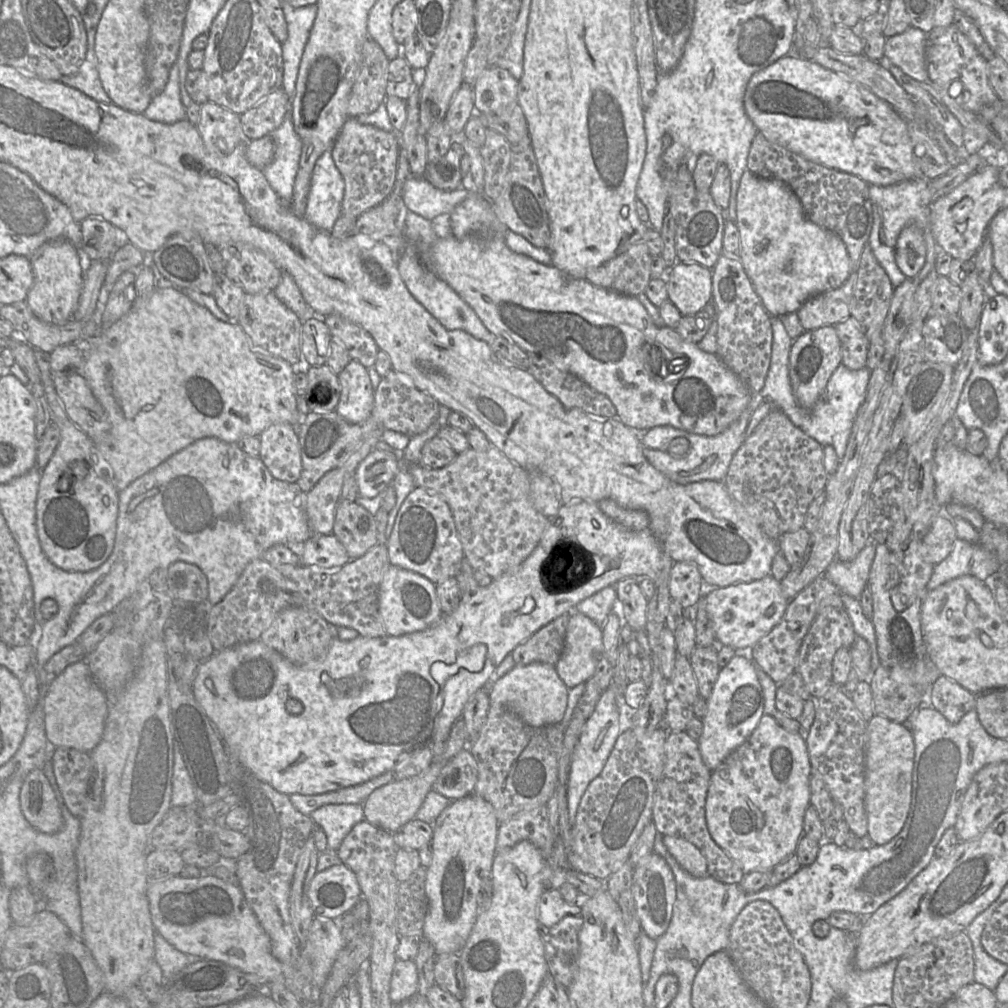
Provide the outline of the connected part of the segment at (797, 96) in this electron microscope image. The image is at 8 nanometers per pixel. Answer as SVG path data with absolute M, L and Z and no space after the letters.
M791 52L750 78L744 108L765 138L825 167L858 176L869 185L890 186L923 176L913 152L907 121L859 83Z

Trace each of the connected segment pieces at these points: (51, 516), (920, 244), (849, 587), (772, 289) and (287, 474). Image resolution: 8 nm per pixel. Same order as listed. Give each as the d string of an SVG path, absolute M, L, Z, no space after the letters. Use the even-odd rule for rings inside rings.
M34 349L34 357L41 372L41 383L50 409L51 422L56 423L60 429L60 442L47 466L41 470L41 480L36 500L38 538L44 554L55 566L70 572L91 571L101 566L108 559L115 544L119 492L114 484L114 472L111 465L98 453L94 441L67 416L63 402L55 390L49 353ZM60 480L67 480L70 486L67 491L58 489Z
M914 224L904 227L897 238L895 260L907 278L915 278L922 270L926 252L922 230Z
M870 541L852 561L844 562L835 559L827 567L824 575L842 593L860 600L860 596L868 585L869 574L875 555L876 544Z
M746 169L736 196L736 225L740 233L738 259L772 317L797 312L809 298L840 288L851 273L851 261L842 239L810 221L796 194L781 180L763 179Z
M276 423L259 435L259 458L275 479L288 483L299 479L302 468L296 427Z

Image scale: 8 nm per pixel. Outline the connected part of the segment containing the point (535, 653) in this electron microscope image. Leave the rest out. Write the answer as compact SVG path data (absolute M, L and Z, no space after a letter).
M570 612L558 616L519 644L511 652L515 664L540 662L555 666L565 646L569 618Z

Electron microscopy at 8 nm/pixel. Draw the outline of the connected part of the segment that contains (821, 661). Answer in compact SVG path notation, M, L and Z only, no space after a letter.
M825 607L816 616L805 635L795 667L812 698L822 697L833 684L832 661L839 648L850 648L856 634L844 608Z

